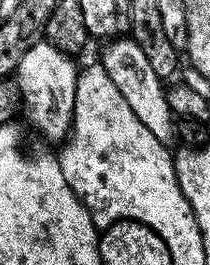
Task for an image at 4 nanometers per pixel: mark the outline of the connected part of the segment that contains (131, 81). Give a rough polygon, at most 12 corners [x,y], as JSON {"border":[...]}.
{"border":[[130,38],[101,57],[105,74],[153,138],[170,145],[177,120],[164,81]]}

